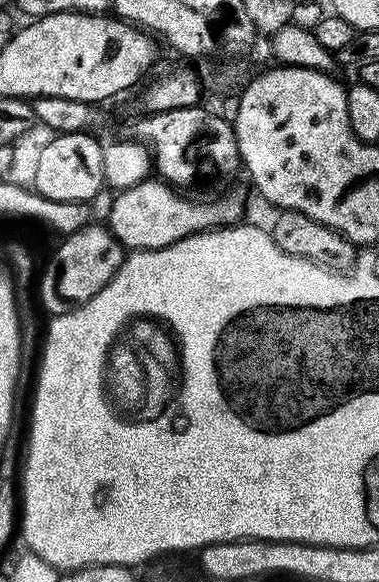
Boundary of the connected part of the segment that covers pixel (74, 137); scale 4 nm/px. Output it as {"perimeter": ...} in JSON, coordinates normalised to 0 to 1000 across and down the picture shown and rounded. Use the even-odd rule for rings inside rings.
{"perimeter":[[[166,227],[137,235],[132,247],[108,254],[98,290],[87,296],[95,328],[127,344],[156,347],[245,347],[280,321],[272,306],[272,247],[232,227]]]}

